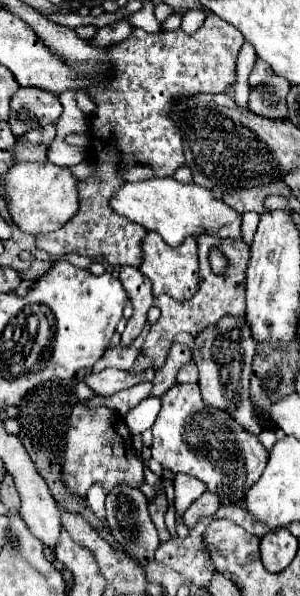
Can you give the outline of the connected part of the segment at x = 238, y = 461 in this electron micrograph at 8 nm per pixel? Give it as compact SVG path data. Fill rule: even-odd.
M174 384L162 396L162 408L152 426L152 434L152 458L172 472L198 478L208 492L222 494L222 506L240 502L268 462L268 450L260 438L248 434L248 430L230 414L224 414L224 410L212 410L212 406L204 404L198 384Z

